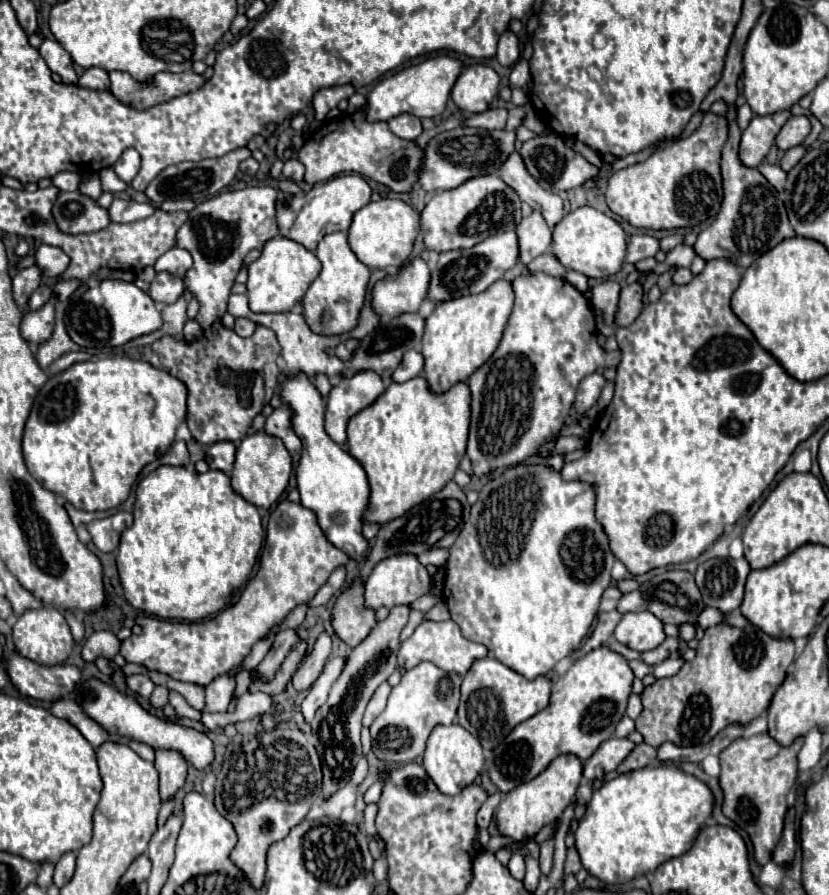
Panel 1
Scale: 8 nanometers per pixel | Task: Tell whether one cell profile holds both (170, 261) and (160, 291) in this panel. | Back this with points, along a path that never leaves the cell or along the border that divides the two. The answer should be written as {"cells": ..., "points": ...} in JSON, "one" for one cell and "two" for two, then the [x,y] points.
{"cells":"two","points":[[156,272],[170,272],[171,274],[175,274],[175,276],[180,276],[183,278]]}

